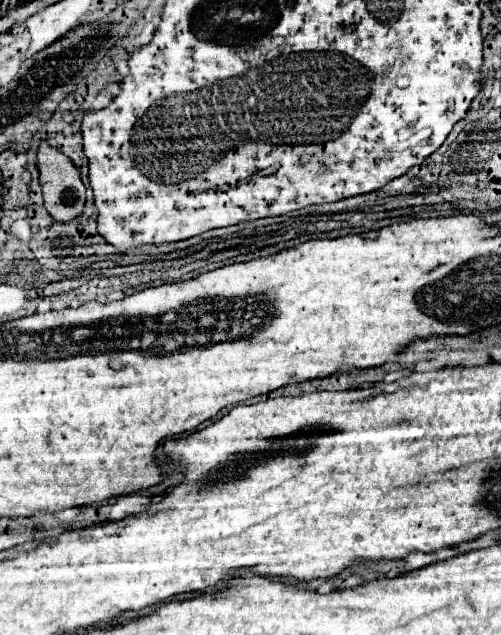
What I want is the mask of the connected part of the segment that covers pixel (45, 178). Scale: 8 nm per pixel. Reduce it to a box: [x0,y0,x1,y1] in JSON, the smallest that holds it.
[37,141,85,223]

